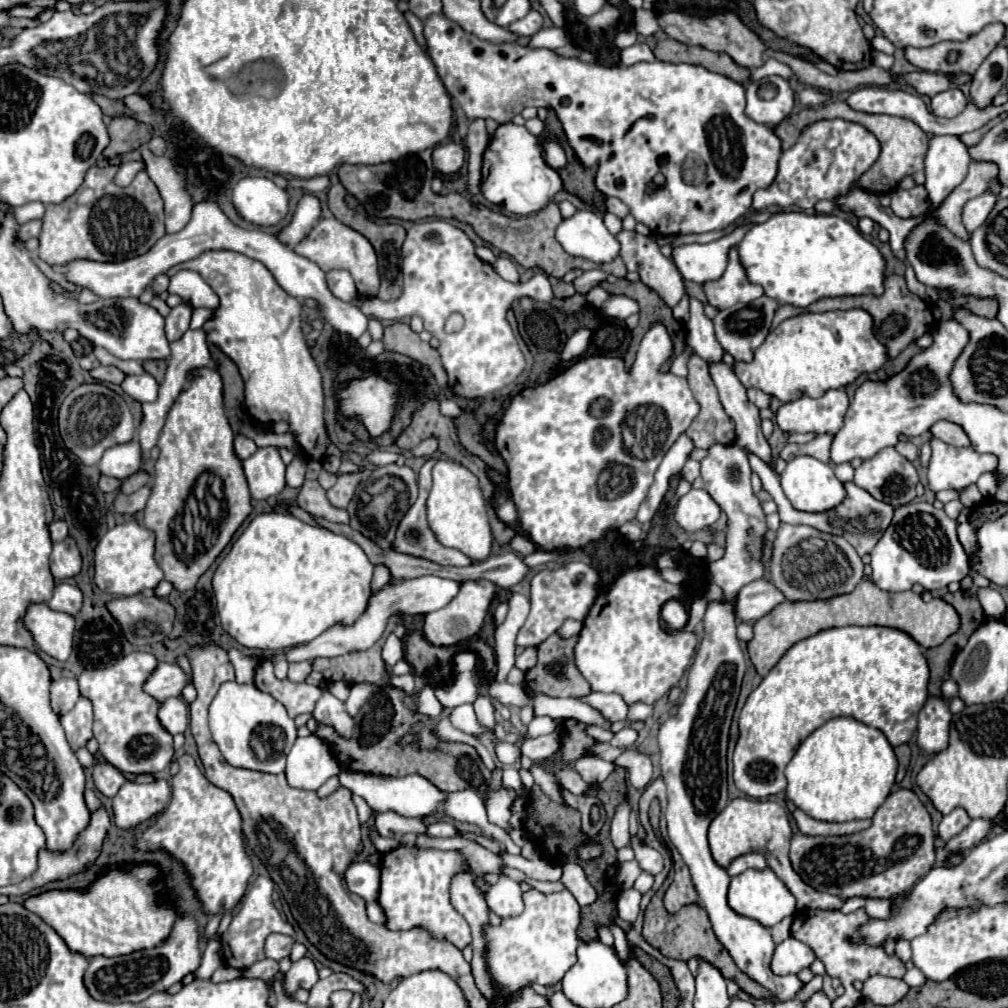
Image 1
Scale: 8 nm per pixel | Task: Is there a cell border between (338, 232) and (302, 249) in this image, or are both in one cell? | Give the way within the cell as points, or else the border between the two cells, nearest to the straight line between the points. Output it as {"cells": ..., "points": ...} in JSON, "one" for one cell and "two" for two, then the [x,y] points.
{"cells":"one","points":[[321,243]]}

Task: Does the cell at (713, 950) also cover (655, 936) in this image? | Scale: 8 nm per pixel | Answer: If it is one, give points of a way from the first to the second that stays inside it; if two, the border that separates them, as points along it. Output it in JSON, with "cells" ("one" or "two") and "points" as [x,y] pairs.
{"cells":"one","points":[[684,943]]}

